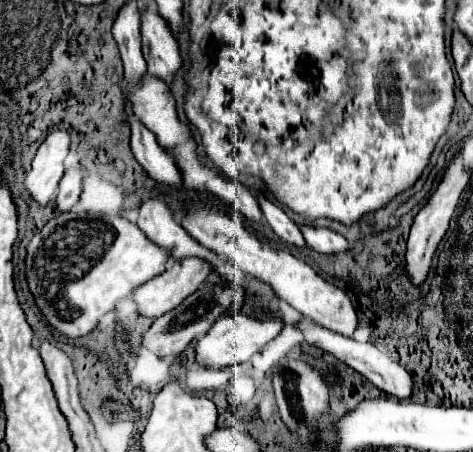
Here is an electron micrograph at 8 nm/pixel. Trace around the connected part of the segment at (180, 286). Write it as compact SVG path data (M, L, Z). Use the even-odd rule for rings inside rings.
M199 257L177 259L173 265L169 265L167 271L163 271L161 275L153 277L151 281L147 281L139 289L135 289L133 299L139 305L139 313L145 317L159 317L159 315L175 309L175 305L179 305L183 299L193 295L199 289L199 285L205 281L205 277L211 273L213 273L213 265L205 259L199 259Z

